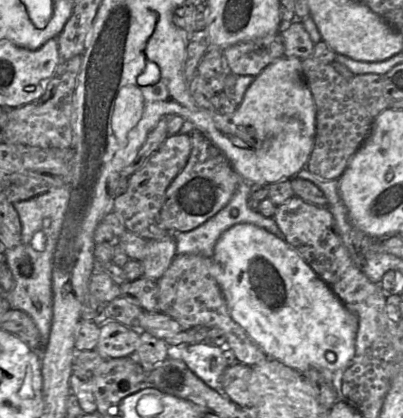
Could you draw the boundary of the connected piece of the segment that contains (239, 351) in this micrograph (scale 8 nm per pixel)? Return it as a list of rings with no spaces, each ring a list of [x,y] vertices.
[[[194,254],[176,255],[157,280],[158,311],[173,318],[184,328],[206,326],[221,329],[226,336],[226,348],[235,353],[237,361],[255,366],[268,359],[268,356],[231,317],[219,280],[220,266],[213,258]]]

